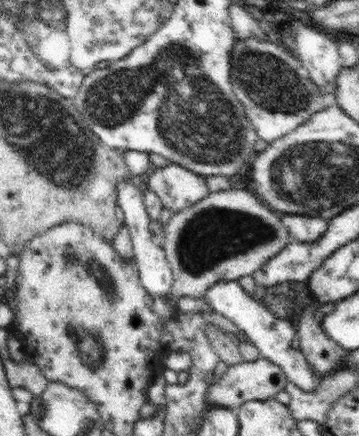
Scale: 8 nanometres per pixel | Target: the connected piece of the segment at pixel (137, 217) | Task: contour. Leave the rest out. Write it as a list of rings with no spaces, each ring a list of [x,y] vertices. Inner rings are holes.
[[[120,180],[115,190],[117,191],[117,205],[124,212],[123,224],[126,225],[131,243],[133,244],[133,257],[136,266],[138,266],[140,281],[150,294],[154,294],[154,296],[167,296],[171,293],[174,276],[169,263],[166,261],[165,253],[159,244],[159,240],[148,228],[152,219],[146,211],[143,192],[136,185],[132,184],[130,180]]]

